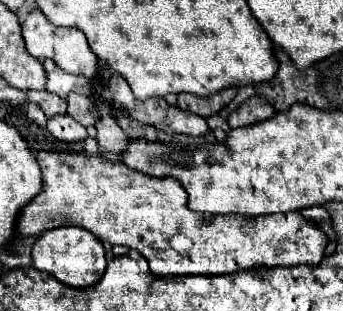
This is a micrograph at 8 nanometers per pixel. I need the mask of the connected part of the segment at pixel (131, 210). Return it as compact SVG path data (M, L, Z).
M39 152L37 162L43 172L43 190L37 194L21 212L17 220L17 234L31 236L41 234L59 226L81 226L93 232L101 242L123 244L139 250L151 264L155 276L217 276L235 274L241 270L275 268L307 264L315 266L321 262L327 246L327 234L313 222L307 222L299 212L285 212L263 216L257 220L241 220L239 216L205 216L187 208L187 192L177 178L153 178L141 172L129 170L125 164L107 162L101 156L65 154L65 152Z

